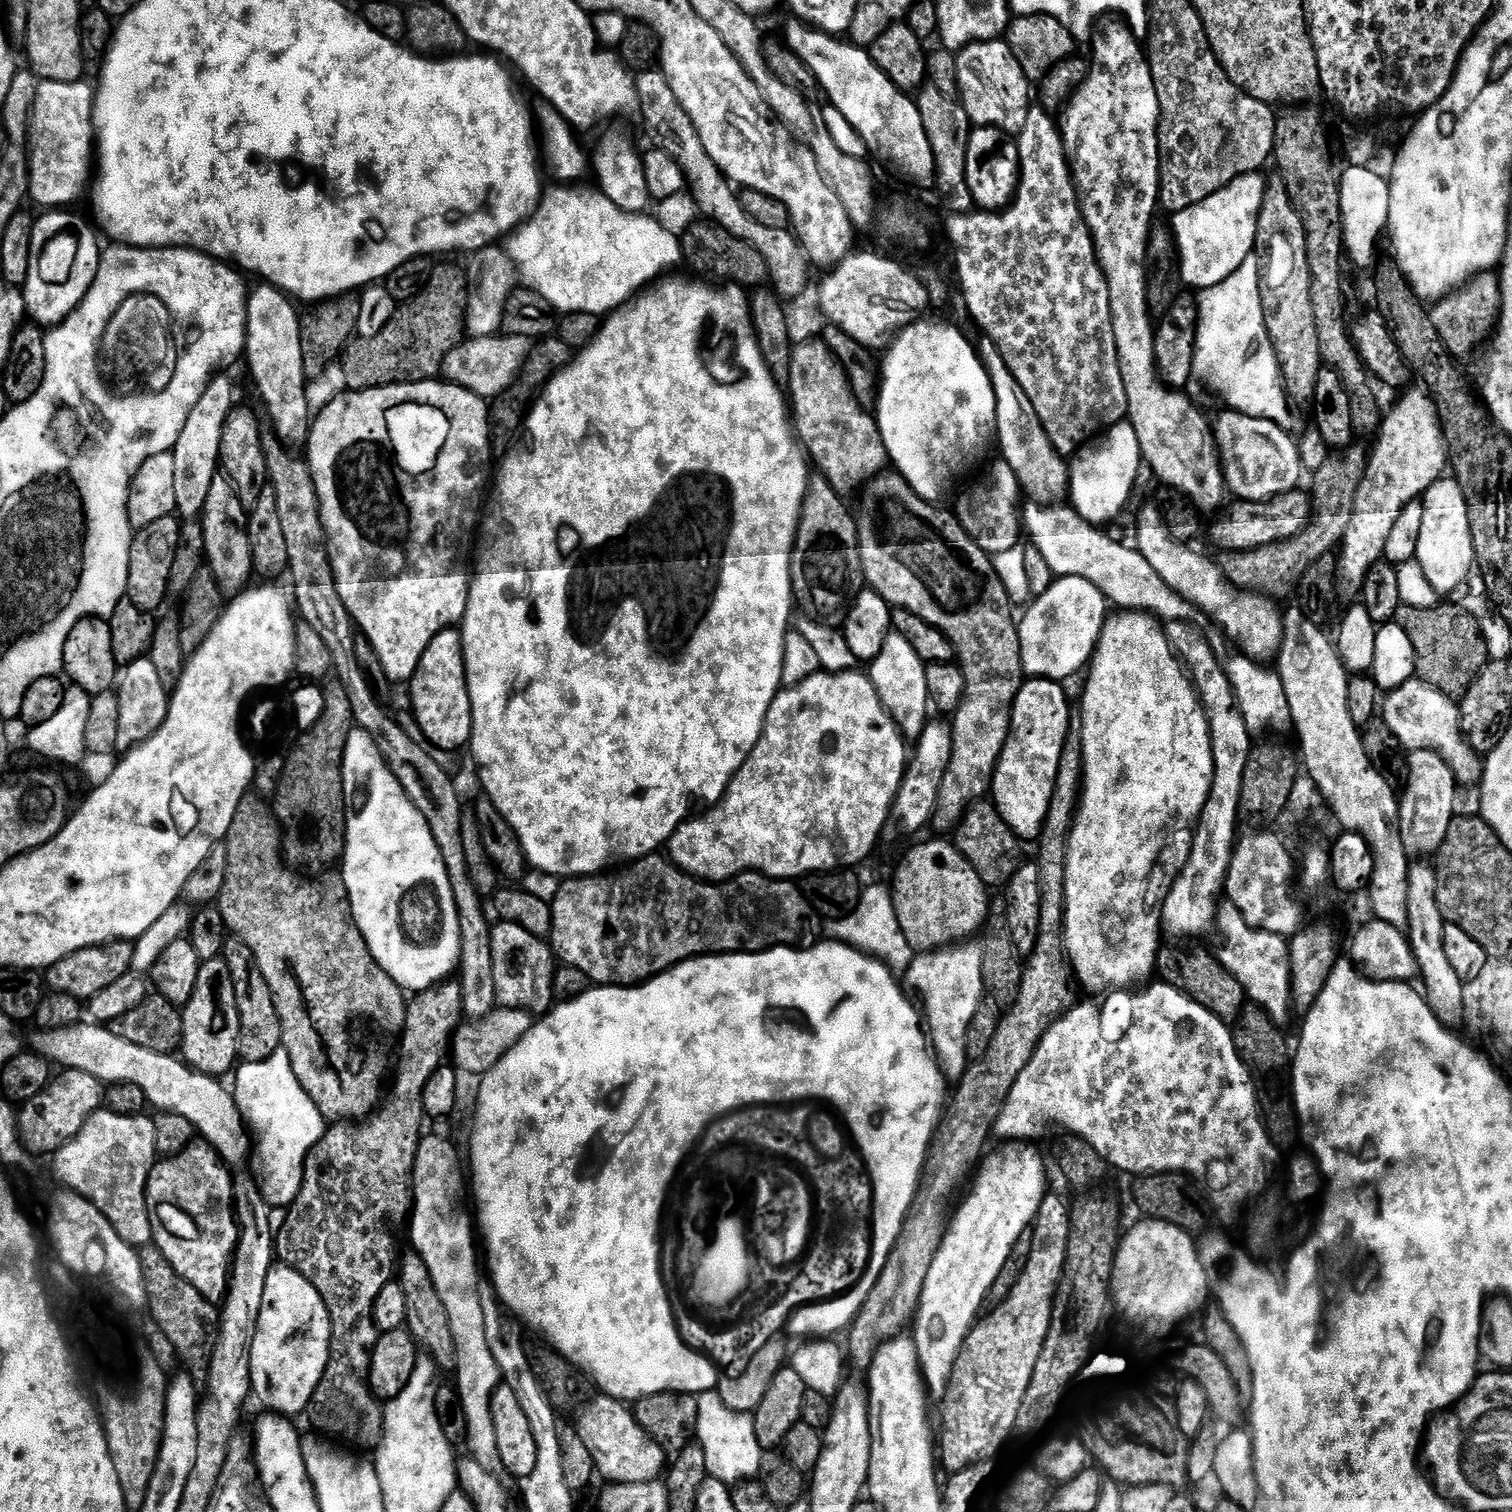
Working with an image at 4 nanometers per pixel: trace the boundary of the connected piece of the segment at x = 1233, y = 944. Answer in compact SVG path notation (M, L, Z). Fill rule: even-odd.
M1231 902L1221 903L1215 915L1214 928L1220 931L1224 945L1218 948L1220 961L1242 982L1244 995L1251 1003L1268 1011L1277 1022L1284 1022L1292 1008L1292 975L1288 957L1289 941L1285 937L1255 928Z

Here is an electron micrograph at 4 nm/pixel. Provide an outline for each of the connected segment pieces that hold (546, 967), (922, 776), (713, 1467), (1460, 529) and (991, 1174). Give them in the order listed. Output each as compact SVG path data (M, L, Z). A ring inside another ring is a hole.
M501 919L499 923L492 929L492 979L496 981L499 1003L505 1008L521 1008L531 1014L547 1013L556 996L558 960L553 945L551 948L547 939L530 934L530 930L508 920Z
M928 722L923 725L922 731L924 733L921 734L916 748L914 744L914 751L908 761L894 805L895 819L900 819L900 828L904 832L920 832L928 823L933 823L940 798L940 787L946 778L952 758L952 730L947 723Z
M719 1391L703 1392L699 1395L700 1416L697 1441L705 1448L709 1475L729 1484L740 1478L753 1479L761 1466L764 1449L757 1438L755 1419L749 1413L734 1411L726 1407Z
M1441 478L1425 490L1422 495L1422 524L1418 534L1416 555L1425 580L1437 594L1456 592L1468 580L1476 564L1476 550L1468 513L1468 502L1464 496L1464 485L1459 479Z
M1008 1142L1000 1147L1004 1148L998 1149L988 1161L985 1159L979 1165L974 1176L976 1185L973 1186L972 1193L965 1198L964 1205L951 1217L940 1249L934 1254L930 1272L924 1279L914 1317L916 1326L912 1330L912 1337L918 1350L925 1383L930 1386L932 1383L949 1385L955 1377L956 1363L960 1359L961 1349L981 1315L980 1308L984 1304L986 1294L994 1286L990 1280L996 1280L1003 1274L1004 1267L1007 1266L1008 1259L1016 1248L1016 1243L1023 1238L1024 1231L1028 1227L1033 1227L1046 1195L1046 1189L1049 1187L1048 1176L1044 1173L1044 1160L1040 1157L1039 1150L1032 1148L1036 1146L1028 1142ZM946 1342L951 1342L948 1348L950 1353L941 1360L941 1354L936 1351L942 1349Z

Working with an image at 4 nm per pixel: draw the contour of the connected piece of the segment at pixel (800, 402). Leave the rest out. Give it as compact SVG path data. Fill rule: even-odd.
M822 339L793 347L786 388L794 413L794 432L803 447L820 459L819 471L828 477L837 490L844 490L847 484L863 485L889 463L876 417L856 401L852 385L846 368Z

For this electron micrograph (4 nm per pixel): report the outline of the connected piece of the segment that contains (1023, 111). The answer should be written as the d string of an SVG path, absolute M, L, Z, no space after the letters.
M1003 39L979 40L976 44L968 44L959 49L957 56L960 56L956 60L956 80L960 83L959 99L967 119L972 119L973 125L1002 128L1009 134L1023 128L1030 107L1030 82L1018 58L1012 53L1012 47Z

